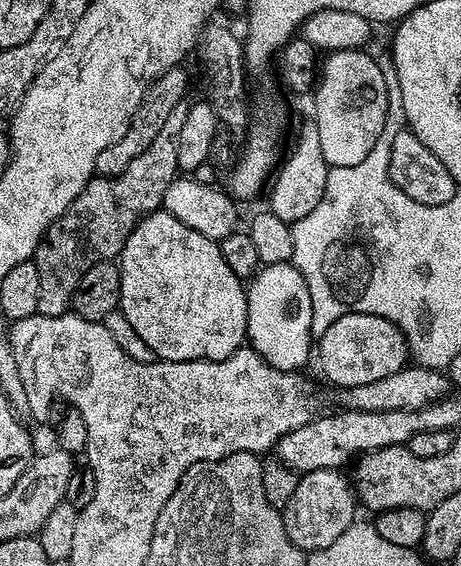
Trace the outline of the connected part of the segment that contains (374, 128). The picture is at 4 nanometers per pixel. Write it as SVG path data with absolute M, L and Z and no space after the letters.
M360 49L335 51L320 62L317 84L311 93L311 120L318 127L323 159L329 167L355 167L375 147L387 119L386 76L386 70L377 66L369 51Z

